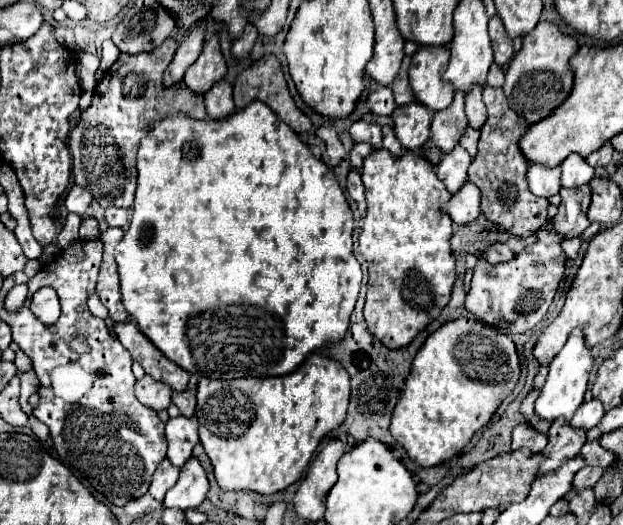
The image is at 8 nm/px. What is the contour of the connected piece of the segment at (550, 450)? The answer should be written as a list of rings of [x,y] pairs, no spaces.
[[[554,420],[546,436],[548,436],[548,444],[540,452],[544,456],[544,462],[540,464],[538,476],[554,472],[568,460],[576,458],[580,448],[586,444],[586,432],[570,428],[566,420]]]

